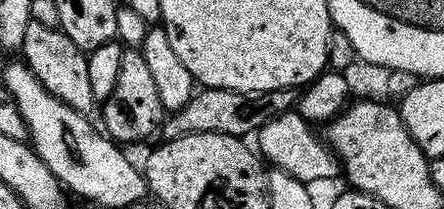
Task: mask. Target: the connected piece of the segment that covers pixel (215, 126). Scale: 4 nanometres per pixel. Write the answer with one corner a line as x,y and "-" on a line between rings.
205,87
197,90
196,94
190,97
190,101
182,105
182,109
171,112
165,118
158,128
158,135
163,141
174,141
190,133
226,133
248,137
259,131
262,125
266,125
274,117
293,110
297,98
298,91
294,87
259,93

